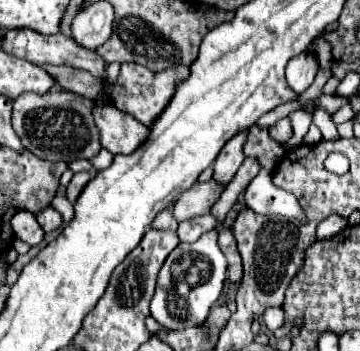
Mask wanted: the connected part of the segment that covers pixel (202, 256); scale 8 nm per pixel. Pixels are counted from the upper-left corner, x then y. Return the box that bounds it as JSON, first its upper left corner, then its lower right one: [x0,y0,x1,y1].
[150,230,226,330]

